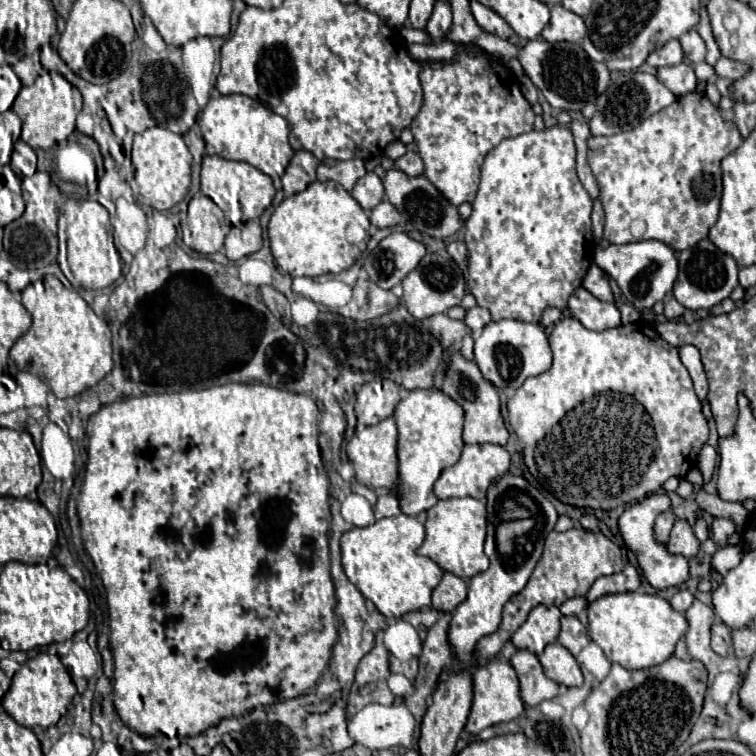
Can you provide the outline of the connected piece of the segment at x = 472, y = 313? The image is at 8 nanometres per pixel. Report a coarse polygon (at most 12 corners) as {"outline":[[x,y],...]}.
{"outline":[[478,307],[466,313],[466,323],[474,333],[492,321],[490,311]]}

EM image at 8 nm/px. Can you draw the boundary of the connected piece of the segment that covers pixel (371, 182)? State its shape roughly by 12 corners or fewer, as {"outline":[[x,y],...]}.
{"outline":[[366,173],[350,193],[370,213],[384,187],[376,173]]}

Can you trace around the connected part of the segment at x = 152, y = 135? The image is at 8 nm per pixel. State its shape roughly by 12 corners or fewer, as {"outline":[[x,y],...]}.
{"outline":[[152,127],[134,135],[138,202],[158,211],[190,189],[184,139]]}

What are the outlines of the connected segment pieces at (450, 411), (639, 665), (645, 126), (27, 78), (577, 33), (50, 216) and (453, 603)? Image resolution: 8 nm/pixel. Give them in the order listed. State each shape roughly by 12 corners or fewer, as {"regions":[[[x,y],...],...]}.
{"regions":[[[440,389],[398,403],[404,515],[438,501],[460,459],[464,409]],[[604,595],[588,633],[612,663],[674,655],[688,621],[658,595]],[[698,91],[588,139],[604,237],[708,237],[742,135]],[[38,51],[14,65],[22,85],[32,85],[42,65]],[[550,7],[550,23],[542,37],[582,43],[586,25],[582,17]],[[22,181],[24,215],[4,227],[18,269],[56,263],[60,189]],[[444,573],[432,609],[450,613],[466,599],[466,581]]]}

